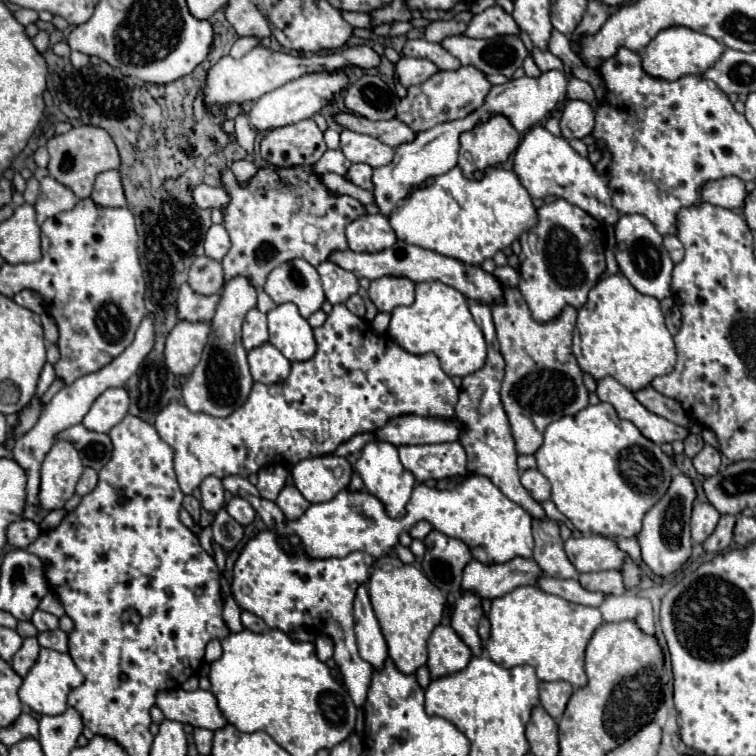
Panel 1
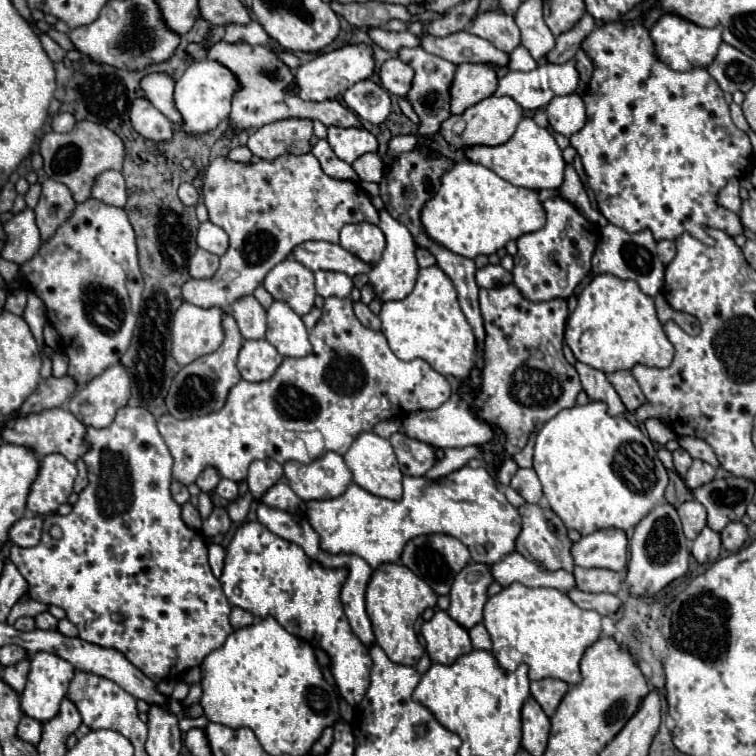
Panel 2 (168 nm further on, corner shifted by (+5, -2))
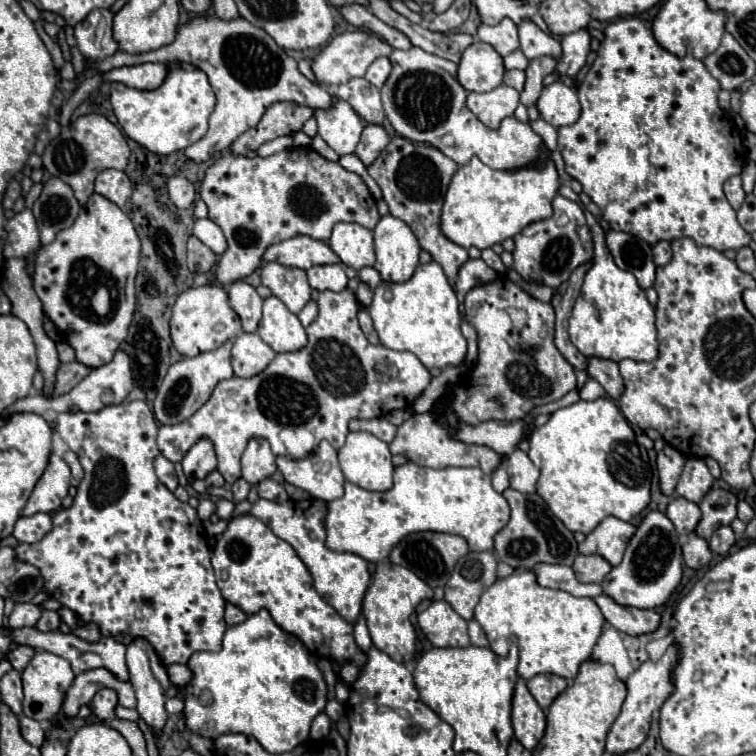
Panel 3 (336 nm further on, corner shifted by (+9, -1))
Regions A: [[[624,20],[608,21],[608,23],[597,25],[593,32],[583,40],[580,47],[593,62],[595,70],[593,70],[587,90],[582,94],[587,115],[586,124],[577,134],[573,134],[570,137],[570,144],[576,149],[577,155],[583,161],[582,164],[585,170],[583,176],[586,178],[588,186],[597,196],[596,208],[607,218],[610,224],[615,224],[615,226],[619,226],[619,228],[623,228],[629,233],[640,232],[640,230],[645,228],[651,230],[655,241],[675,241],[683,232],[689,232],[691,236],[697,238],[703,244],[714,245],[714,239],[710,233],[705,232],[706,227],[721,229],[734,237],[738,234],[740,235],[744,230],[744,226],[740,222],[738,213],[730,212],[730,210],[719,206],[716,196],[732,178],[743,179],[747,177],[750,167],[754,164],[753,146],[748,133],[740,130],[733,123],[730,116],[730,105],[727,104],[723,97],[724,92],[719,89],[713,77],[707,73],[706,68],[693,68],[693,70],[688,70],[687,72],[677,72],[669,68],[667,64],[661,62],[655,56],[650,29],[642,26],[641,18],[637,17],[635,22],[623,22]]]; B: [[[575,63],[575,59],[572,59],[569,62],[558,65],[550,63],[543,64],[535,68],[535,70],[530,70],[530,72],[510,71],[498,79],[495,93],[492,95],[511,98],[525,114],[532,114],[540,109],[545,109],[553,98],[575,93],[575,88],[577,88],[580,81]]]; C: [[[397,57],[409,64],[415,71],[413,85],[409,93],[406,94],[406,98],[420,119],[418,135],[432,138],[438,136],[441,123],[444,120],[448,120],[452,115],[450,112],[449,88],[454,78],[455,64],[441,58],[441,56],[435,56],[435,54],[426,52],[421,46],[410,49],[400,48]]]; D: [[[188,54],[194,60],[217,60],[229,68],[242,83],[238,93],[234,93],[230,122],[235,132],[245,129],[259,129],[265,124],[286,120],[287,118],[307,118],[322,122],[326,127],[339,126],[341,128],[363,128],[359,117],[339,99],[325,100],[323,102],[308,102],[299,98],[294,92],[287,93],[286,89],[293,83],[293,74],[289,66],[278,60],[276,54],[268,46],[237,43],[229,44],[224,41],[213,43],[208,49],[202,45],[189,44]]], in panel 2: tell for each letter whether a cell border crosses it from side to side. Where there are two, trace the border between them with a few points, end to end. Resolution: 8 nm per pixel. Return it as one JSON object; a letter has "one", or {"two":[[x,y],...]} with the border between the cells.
{"A":"one","B":"one","C":"one","D":"one"}

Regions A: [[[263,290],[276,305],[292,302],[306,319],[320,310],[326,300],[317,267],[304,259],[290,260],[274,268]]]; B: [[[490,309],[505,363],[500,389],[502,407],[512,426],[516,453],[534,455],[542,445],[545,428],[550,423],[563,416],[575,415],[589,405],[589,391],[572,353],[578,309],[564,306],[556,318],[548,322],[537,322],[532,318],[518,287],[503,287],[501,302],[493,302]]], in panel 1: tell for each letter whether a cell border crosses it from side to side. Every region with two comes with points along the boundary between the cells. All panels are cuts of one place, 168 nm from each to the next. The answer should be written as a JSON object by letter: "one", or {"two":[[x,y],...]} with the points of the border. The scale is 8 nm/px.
{"A":"one","B":"one"}

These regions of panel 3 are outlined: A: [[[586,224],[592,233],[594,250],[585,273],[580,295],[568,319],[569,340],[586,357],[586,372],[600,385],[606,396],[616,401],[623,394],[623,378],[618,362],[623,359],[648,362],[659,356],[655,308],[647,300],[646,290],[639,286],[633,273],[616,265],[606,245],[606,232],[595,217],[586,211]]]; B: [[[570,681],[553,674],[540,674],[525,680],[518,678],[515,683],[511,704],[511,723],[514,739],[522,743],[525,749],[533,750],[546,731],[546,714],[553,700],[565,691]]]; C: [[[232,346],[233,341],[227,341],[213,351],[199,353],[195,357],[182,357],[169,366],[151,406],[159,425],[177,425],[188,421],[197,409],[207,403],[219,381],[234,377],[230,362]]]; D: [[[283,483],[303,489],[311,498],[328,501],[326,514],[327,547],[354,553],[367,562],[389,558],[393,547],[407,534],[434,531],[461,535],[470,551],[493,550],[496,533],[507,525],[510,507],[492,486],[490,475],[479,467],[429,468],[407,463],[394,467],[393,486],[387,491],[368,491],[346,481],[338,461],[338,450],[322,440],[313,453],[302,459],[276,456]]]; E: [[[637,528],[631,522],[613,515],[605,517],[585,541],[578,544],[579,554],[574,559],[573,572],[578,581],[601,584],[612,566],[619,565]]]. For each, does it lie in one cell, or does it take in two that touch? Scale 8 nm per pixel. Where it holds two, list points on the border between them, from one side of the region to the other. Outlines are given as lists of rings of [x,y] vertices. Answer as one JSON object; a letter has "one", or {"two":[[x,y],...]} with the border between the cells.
{"A":{"two":[[586,358],[588,356],[598,356],[617,362]]},"B":{"two":[[526,680],[526,686],[530,694],[546,711]]},"C":"one","D":{"two":[[346,481],[343,484],[343,494],[328,501]]},"E":{"two":[[579,554],[598,554],[612,565]]}}

